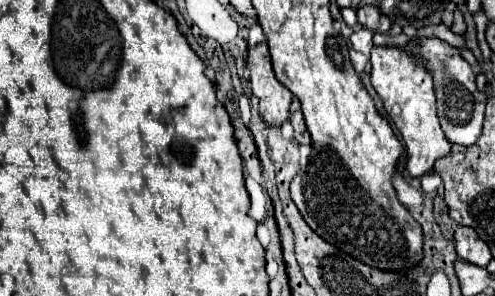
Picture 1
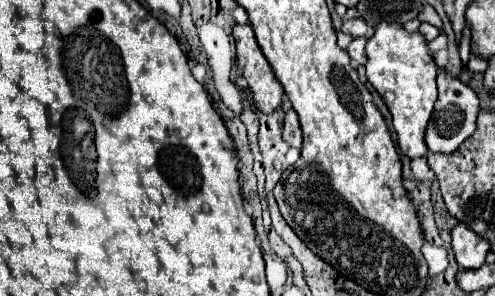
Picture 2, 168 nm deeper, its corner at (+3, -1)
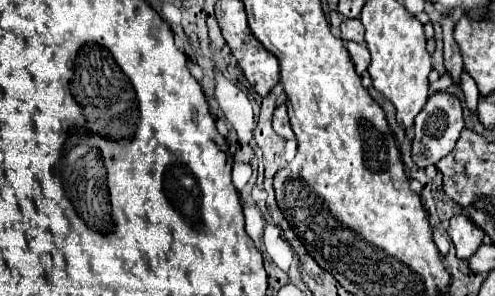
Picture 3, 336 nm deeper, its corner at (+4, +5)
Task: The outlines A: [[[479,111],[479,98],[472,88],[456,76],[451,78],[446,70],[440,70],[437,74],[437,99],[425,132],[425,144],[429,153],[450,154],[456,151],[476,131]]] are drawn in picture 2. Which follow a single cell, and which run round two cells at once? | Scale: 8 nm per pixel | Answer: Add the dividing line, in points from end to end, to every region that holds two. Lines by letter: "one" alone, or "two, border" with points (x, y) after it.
A: one

